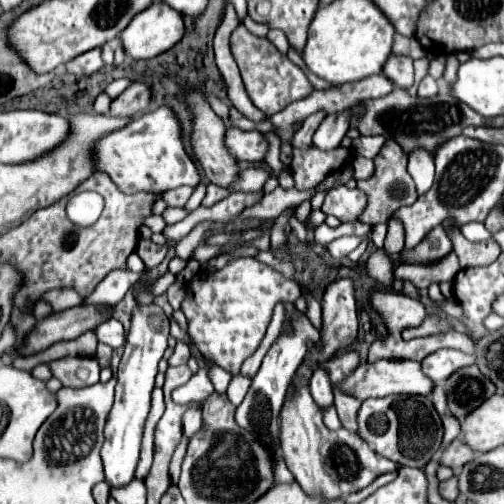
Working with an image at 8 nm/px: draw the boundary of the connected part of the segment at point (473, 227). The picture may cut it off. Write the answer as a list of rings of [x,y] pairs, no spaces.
[[[466,223],[460,227],[462,235],[472,241],[472,243],[478,243],[478,241],[486,241],[492,237],[492,233],[482,225],[482,223]]]

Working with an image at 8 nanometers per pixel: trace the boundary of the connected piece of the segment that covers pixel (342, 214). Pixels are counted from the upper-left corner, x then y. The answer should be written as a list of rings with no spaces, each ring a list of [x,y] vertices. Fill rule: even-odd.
[[[342,185],[342,187],[336,187],[326,193],[322,211],[326,215],[334,215],[342,223],[346,223],[346,221],[358,221],[360,213],[364,211],[364,205],[366,205],[366,197],[358,187],[348,189]]]

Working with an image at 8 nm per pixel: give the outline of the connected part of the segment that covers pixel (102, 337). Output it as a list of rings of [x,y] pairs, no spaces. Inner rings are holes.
[[[114,317],[108,319],[108,321],[104,321],[104,323],[100,323],[98,329],[96,329],[96,335],[98,335],[98,341],[110,345],[112,349],[122,347],[124,341],[126,341],[124,327],[122,327],[122,323],[120,323],[118,319],[114,319]]]

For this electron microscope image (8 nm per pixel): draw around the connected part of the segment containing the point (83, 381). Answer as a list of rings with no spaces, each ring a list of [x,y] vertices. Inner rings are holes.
[[[62,357],[50,361],[48,367],[64,387],[76,387],[76,389],[98,383],[100,375],[100,365],[96,357]]]

